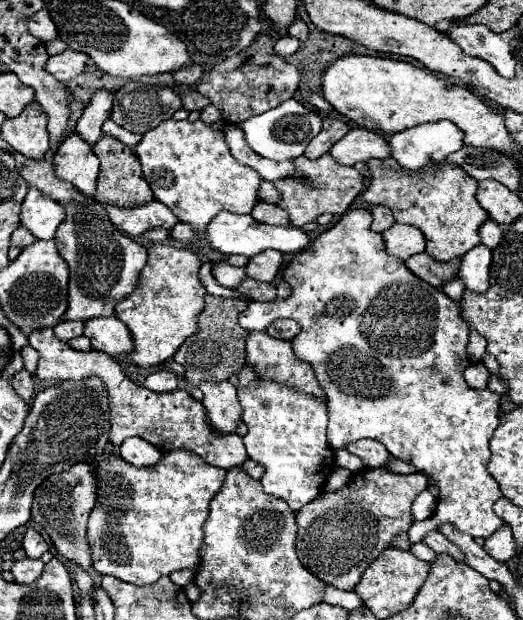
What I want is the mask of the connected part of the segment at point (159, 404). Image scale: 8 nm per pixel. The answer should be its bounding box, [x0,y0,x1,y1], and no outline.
[28,329,248,469]

